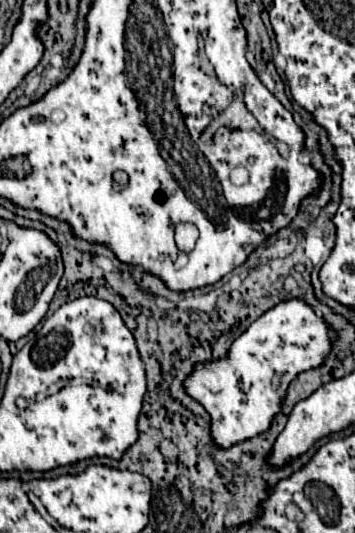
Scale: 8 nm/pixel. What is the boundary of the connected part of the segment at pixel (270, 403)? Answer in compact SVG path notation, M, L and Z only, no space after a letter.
M299 299L283 301L263 313L259 319L255 319L245 333L241 333L233 345L229 347L225 357L219 357L215 361L203 361L197 363L191 373L183 381L183 389L189 397L193 397L197 403L205 407L205 411L211 415L211 433L217 441L217 445L235 445L239 441L245 441L247 437L255 437L269 429L273 417L281 409L281 401L285 397L285 387L293 377L301 371L319 367L325 363L327 353L331 351L329 341L329 327L327 323L313 313L309 305L305 305Z

